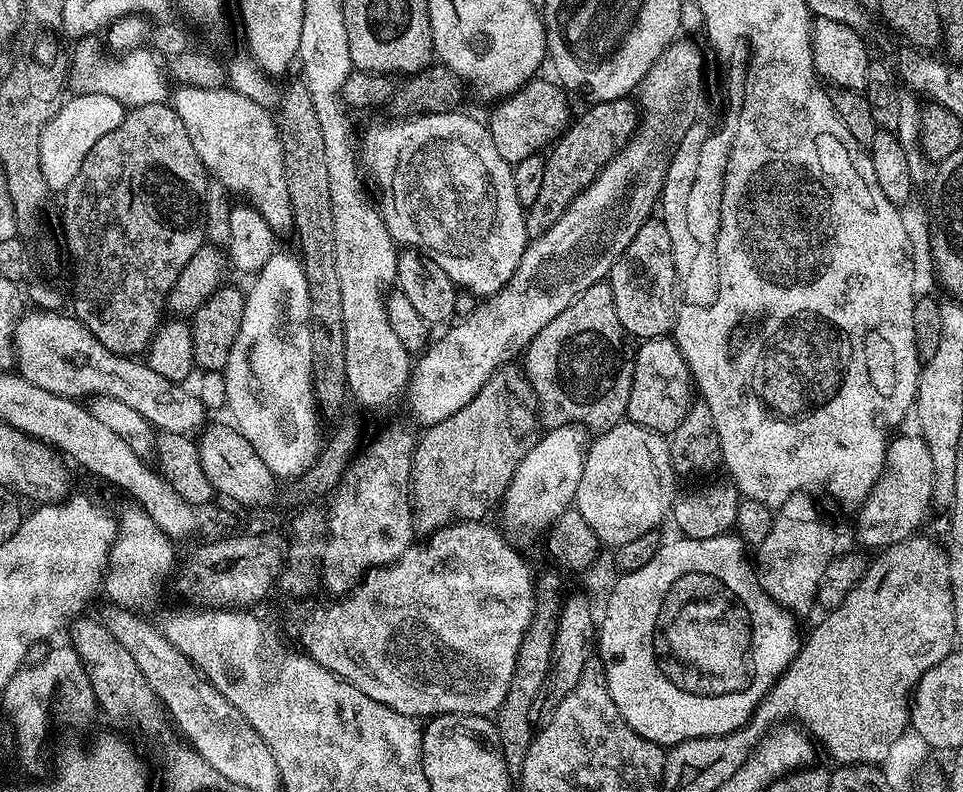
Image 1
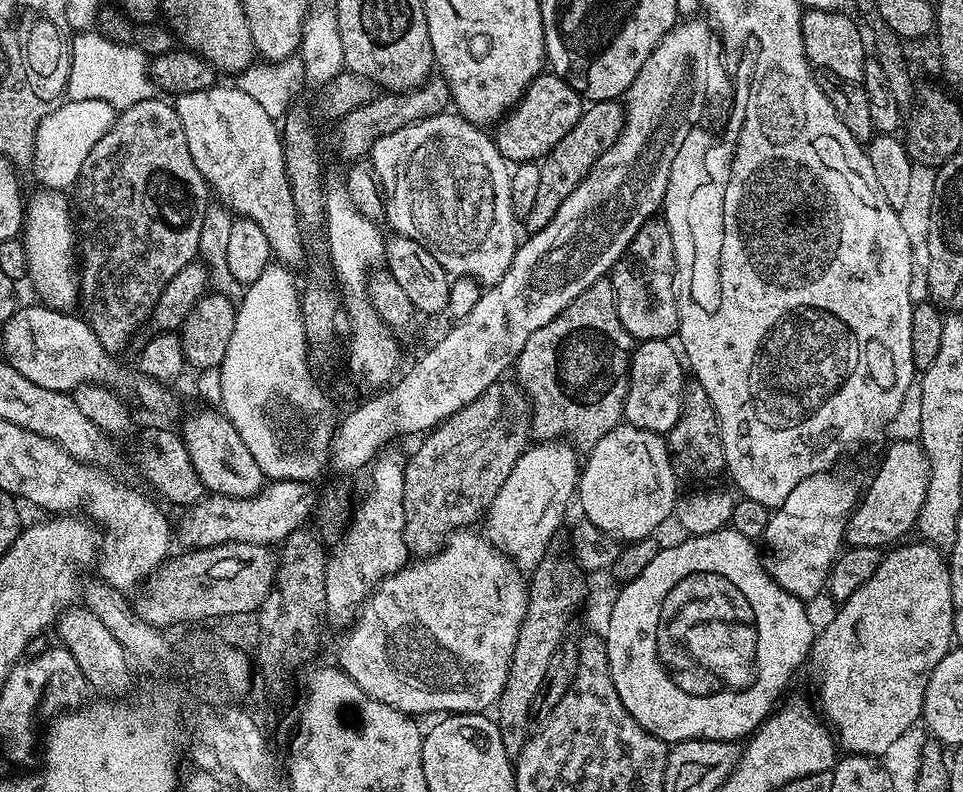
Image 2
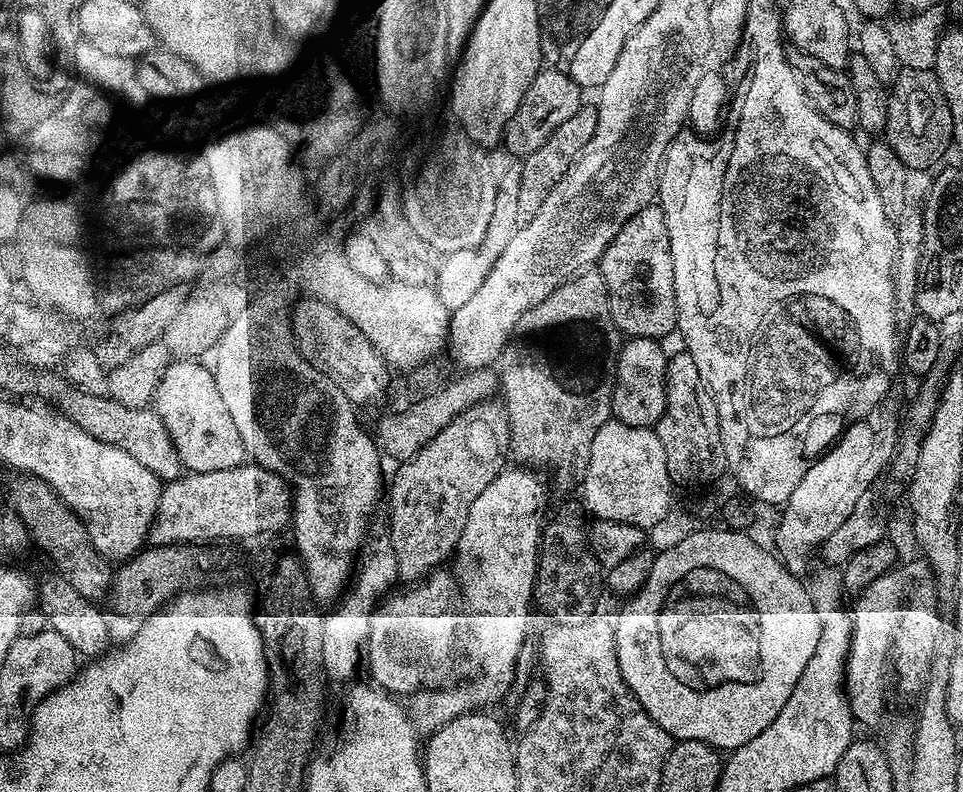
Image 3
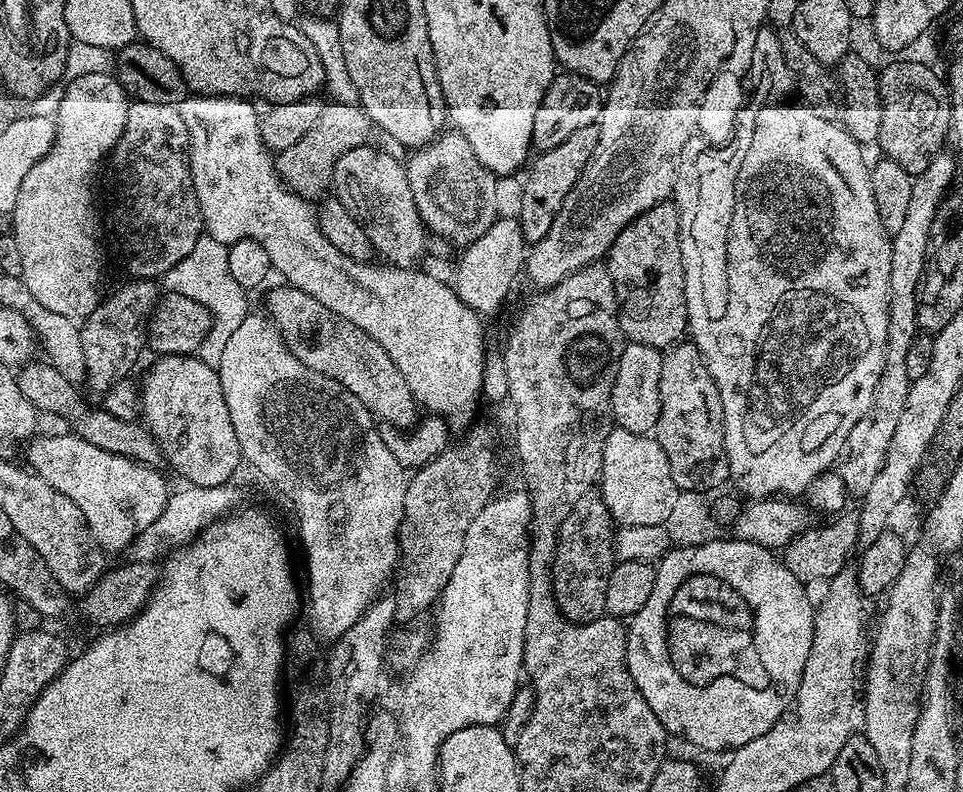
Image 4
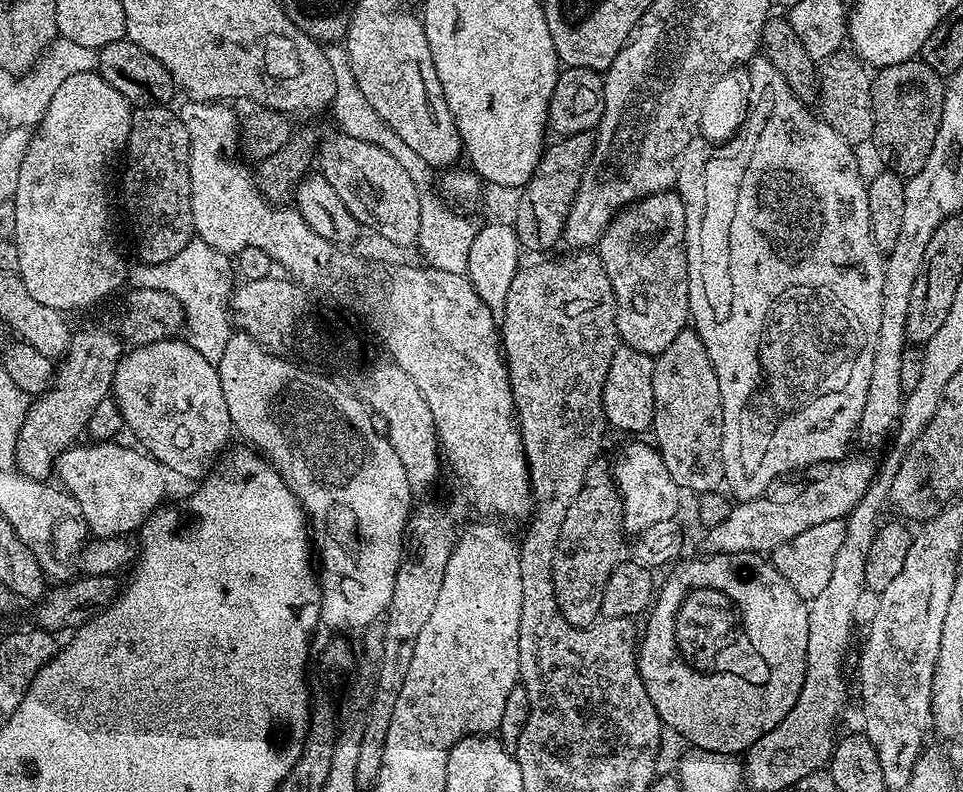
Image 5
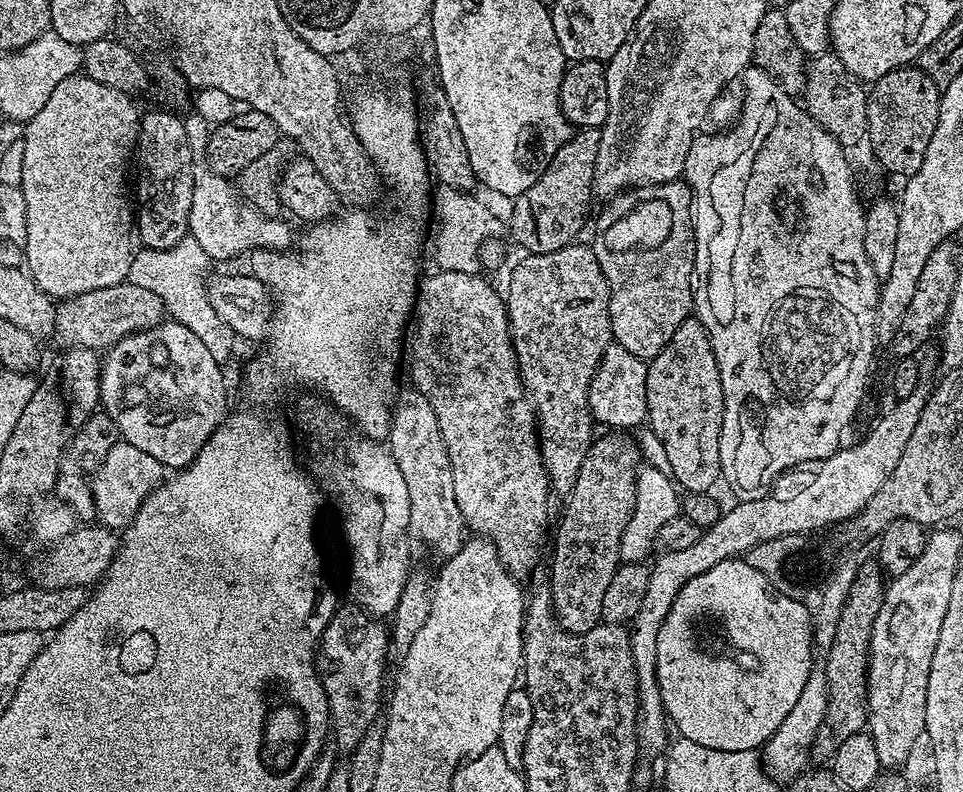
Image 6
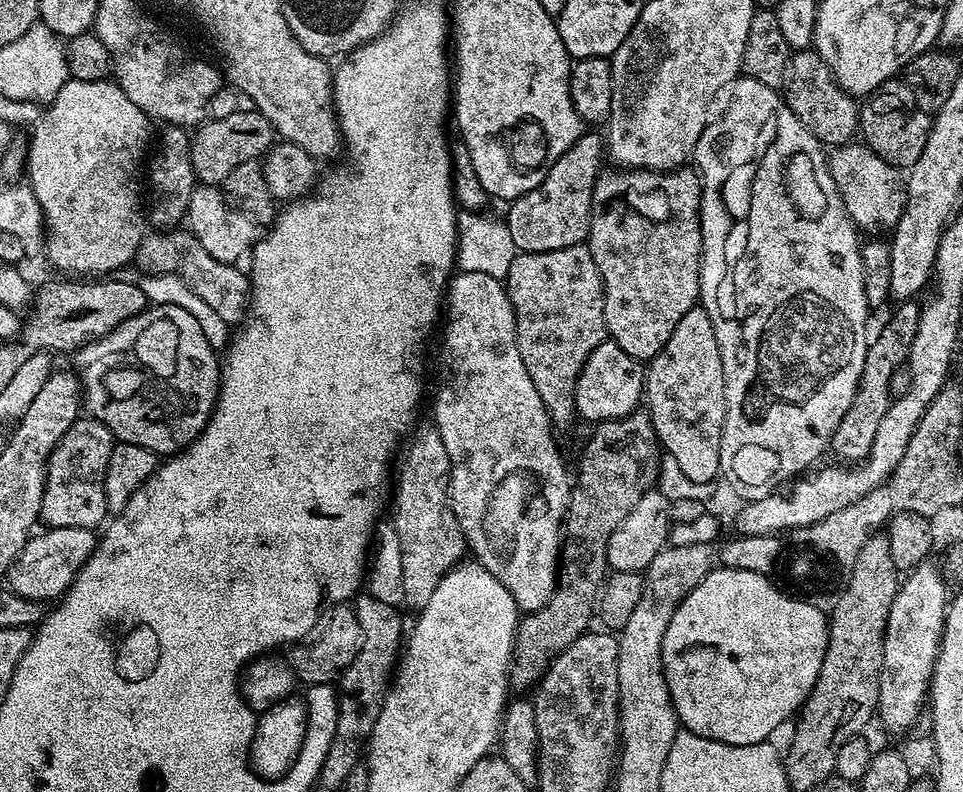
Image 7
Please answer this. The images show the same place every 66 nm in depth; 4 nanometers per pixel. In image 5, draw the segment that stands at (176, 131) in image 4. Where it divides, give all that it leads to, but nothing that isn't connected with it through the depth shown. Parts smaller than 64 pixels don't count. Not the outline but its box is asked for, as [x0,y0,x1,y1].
[124,104,196,264]

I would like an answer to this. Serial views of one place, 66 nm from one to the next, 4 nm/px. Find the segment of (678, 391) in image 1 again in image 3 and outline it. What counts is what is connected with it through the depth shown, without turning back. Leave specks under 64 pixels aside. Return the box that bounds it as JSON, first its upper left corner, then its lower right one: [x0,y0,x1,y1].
[614,336,669,429]

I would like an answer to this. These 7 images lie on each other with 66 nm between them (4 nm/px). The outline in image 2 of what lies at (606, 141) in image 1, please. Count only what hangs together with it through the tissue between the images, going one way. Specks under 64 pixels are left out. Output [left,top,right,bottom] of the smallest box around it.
[526,99,624,233]

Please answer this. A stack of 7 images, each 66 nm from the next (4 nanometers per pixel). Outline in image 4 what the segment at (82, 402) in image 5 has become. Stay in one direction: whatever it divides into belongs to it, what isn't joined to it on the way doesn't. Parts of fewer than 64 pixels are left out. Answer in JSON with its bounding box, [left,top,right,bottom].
[79,279,162,394]

